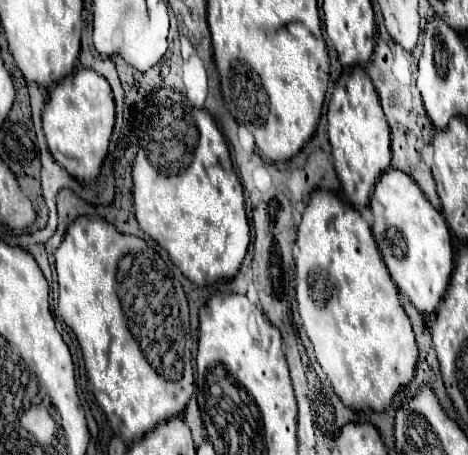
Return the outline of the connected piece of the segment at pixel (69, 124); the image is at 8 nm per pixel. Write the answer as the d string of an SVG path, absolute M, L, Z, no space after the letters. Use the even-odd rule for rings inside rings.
M79 67L63 79L59 85L53 85L43 113L43 133L55 161L81 185L89 187L99 177L101 165L109 151L111 133L115 127L115 103L111 99L111 87L107 79L93 69Z

